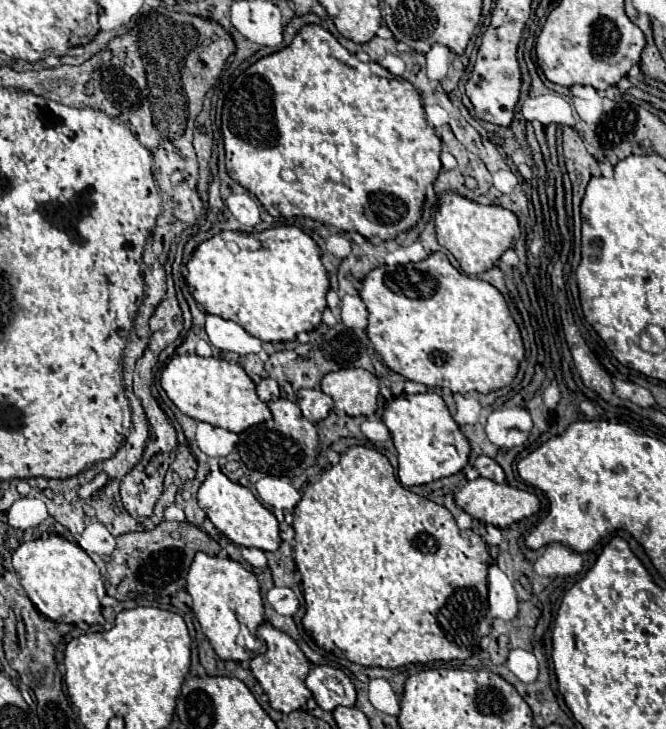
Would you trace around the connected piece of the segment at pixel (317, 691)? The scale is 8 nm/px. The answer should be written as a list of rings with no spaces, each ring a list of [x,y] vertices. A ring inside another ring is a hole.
[[[312,667],[306,677],[306,687],[312,691],[316,703],[324,711],[332,711],[338,705],[352,707],[356,703],[356,691],[352,681],[336,667]]]

